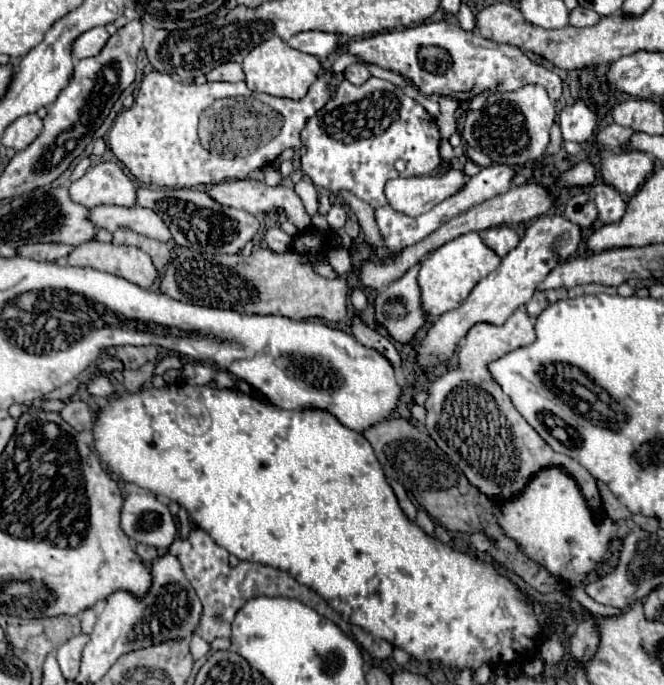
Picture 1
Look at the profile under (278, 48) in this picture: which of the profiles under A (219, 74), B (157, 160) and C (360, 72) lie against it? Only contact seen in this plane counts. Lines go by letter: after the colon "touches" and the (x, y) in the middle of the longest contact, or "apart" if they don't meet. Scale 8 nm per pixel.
A: touches (242, 72)
B: touches (281, 96)
C: apart

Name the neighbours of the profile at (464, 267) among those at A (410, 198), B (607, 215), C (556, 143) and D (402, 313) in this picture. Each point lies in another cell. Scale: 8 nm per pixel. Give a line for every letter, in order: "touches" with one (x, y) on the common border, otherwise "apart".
A: apart
B: apart
C: apart
D: touches (420, 294)

